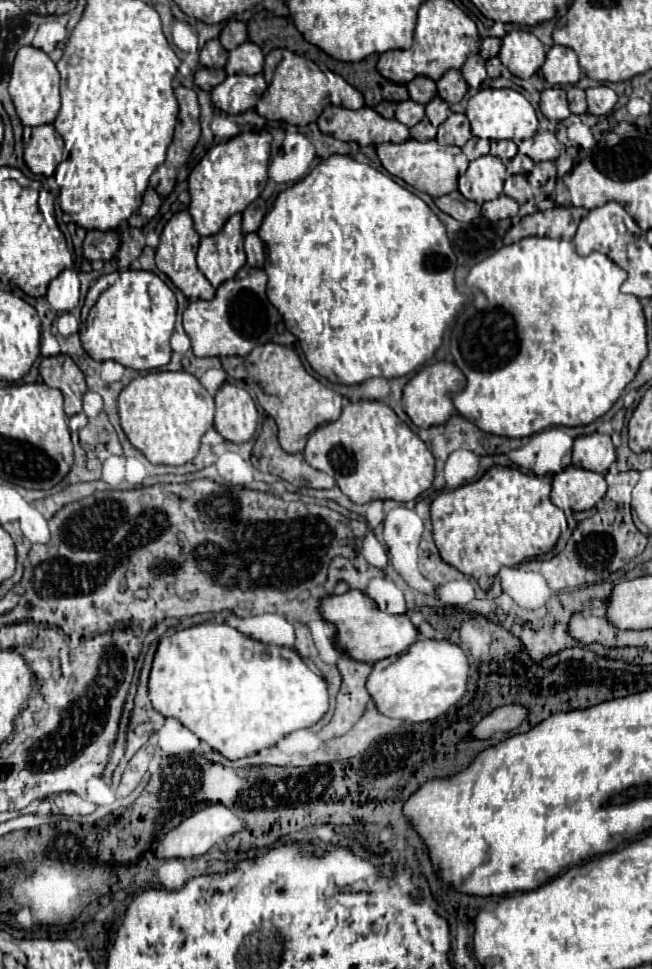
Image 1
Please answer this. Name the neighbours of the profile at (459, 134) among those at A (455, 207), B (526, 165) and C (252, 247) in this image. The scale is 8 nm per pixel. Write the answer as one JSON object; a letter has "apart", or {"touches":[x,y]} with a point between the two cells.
{"A":"apart","B":"apart","C":"apart"}

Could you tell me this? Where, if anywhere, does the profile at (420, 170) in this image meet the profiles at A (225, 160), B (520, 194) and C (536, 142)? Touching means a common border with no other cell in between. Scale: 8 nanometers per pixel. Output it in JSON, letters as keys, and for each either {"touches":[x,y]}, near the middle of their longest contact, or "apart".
{"A":"apart","B":"apart","C":"apart"}

